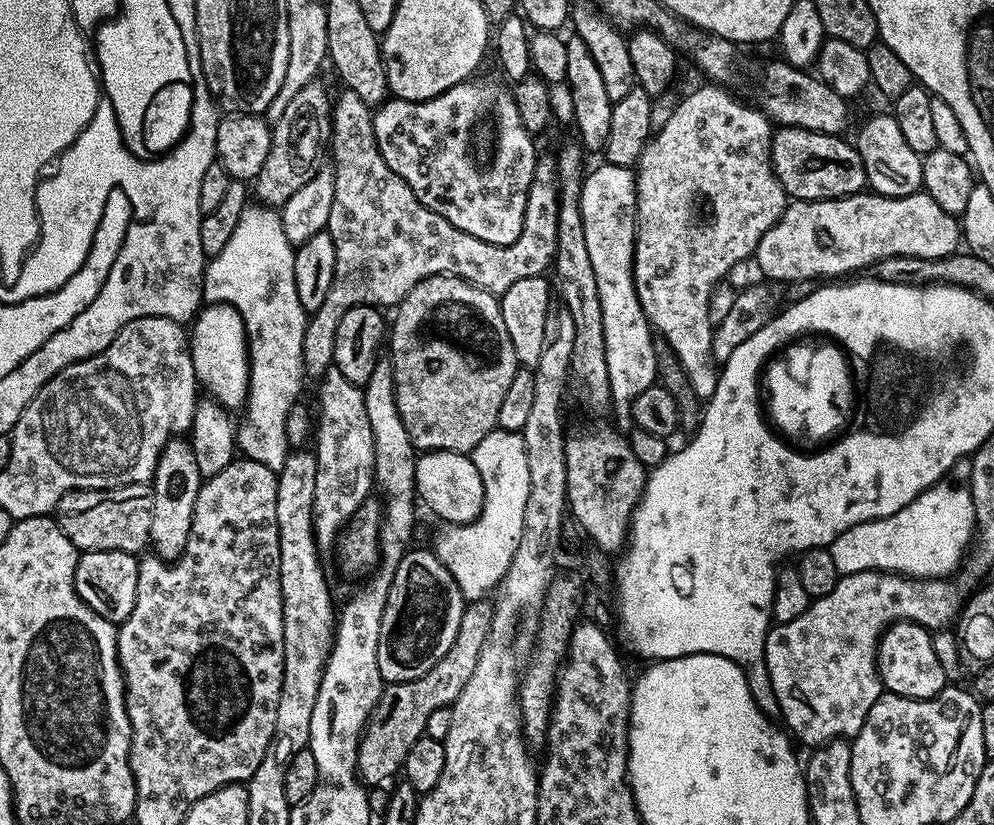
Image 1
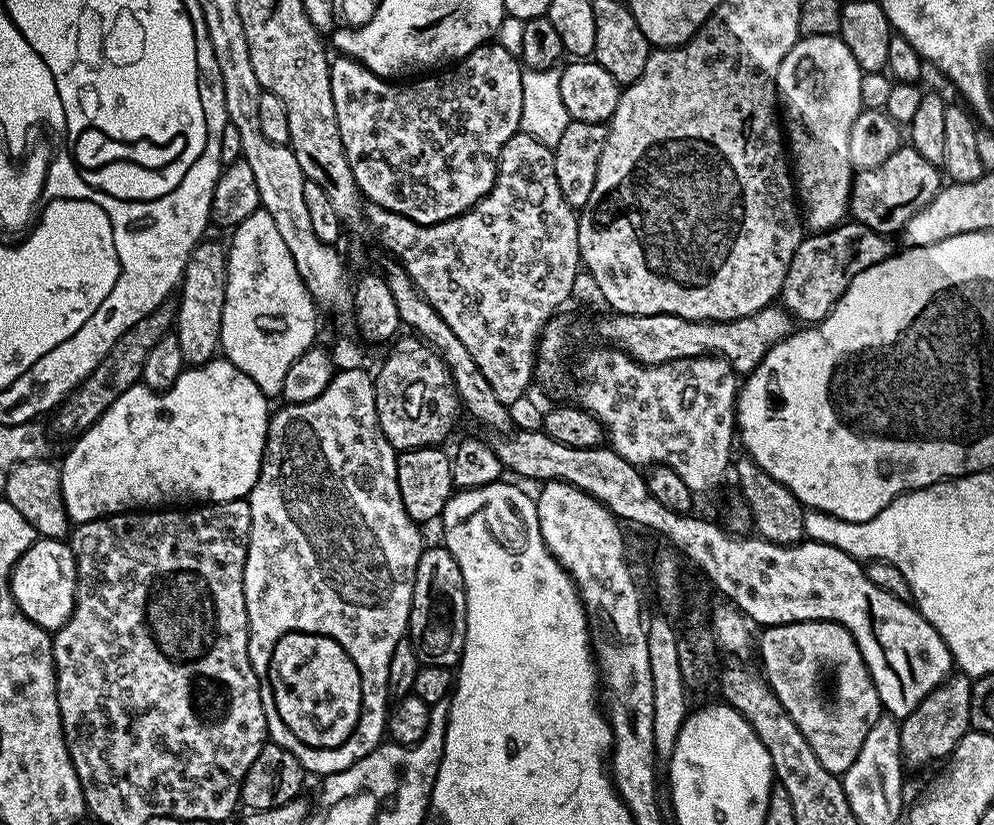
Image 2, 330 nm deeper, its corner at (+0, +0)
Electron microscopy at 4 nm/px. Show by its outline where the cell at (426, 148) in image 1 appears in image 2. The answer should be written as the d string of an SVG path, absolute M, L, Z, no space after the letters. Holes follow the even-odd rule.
M489 42L453 63L450 70L425 76L425 80L389 82L343 54L328 69L342 146L363 199L409 216L415 224L440 224L473 208L494 186L502 146L521 131L524 72L511 50Z

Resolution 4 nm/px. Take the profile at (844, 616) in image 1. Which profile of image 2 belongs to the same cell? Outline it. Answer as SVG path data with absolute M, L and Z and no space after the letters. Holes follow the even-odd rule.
M797 620L794 624L774 624L765 627L761 632L764 633L762 633L761 636L759 633L758 648L760 644L760 660L764 663L762 672L766 677L768 687L772 689L772 693L778 698L778 702L782 702L782 706L790 714L790 718L794 718L798 730L802 730L806 742L810 742L810 750L814 750L818 762L822 762L824 769L828 772L843 774L858 756L859 750L862 749L862 742L866 739L866 734L870 733L870 728L878 722L882 713L878 690L874 686L870 670L866 666L866 662L854 642L854 638L844 629L843 624L835 624L829 620Z

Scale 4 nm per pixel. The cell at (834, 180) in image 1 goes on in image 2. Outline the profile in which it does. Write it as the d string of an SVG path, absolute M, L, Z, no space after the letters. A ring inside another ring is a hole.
M901 146L897 152L890 154L890 158L886 158L886 162L882 162L882 166L874 166L874 170L862 170L853 175L852 189L848 195L848 212L855 223L865 224L870 230L885 234L893 234L892 232L900 234L903 233L906 222L910 222L910 218L914 218L914 214L918 214L922 206L929 204L940 193L941 187L941 169L935 164L926 162L926 158L918 154L918 150L910 146Z

